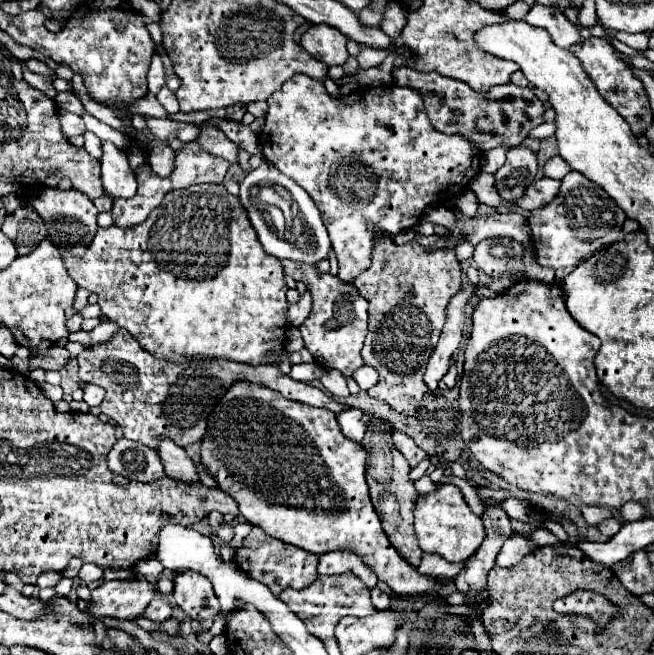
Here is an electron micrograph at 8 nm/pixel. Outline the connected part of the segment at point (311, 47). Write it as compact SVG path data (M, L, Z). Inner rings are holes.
M313 25L303 37L301 47L311 53L311 57L319 59L327 67L343 65L349 57L347 53L347 37L343 37L337 29L329 25Z

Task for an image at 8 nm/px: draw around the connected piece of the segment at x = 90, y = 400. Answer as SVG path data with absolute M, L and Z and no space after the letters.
M85 385L83 387L85 395L83 395L83 401L89 405L89 407L95 407L95 405L101 405L103 397L105 397L105 391L97 385Z

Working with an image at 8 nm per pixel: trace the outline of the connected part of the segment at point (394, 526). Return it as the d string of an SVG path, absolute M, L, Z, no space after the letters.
M367 415L367 433L363 439L363 447L367 449L367 483L371 491L371 501L373 507L383 521L383 531L389 539L389 543L399 551L399 555L413 567L419 567L423 551L419 549L419 543L415 541L415 531L413 531L413 509L417 501L417 489L413 481L409 479L409 463L407 459L393 447L389 429L391 425L385 423L383 419L377 419L373 415Z

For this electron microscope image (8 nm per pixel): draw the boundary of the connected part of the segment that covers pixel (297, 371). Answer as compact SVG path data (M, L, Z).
M315 361L311 363L299 363L299 365L293 365L291 373L289 373L293 379L299 379L303 383L311 383L315 379L319 379L323 375L323 367Z

